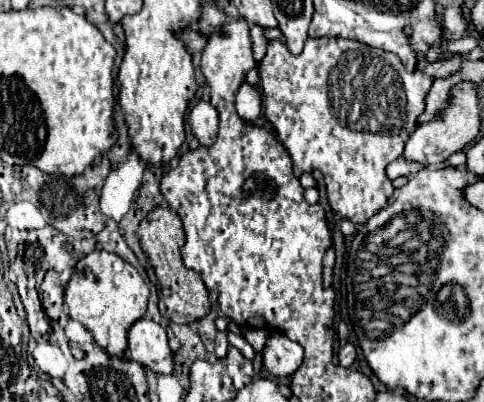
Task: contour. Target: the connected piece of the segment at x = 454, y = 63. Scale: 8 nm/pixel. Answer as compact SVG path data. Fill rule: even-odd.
M446 54L446 56L452 56L450 60L438 60L438 62L434 62L434 64L428 64L426 62L426 58L424 56L420 56L420 60L418 60L418 70L422 70L422 72L426 72L428 76L432 76L432 78L440 78L440 76L450 76L452 72L456 72L458 68L460 68L460 56L458 54Z

